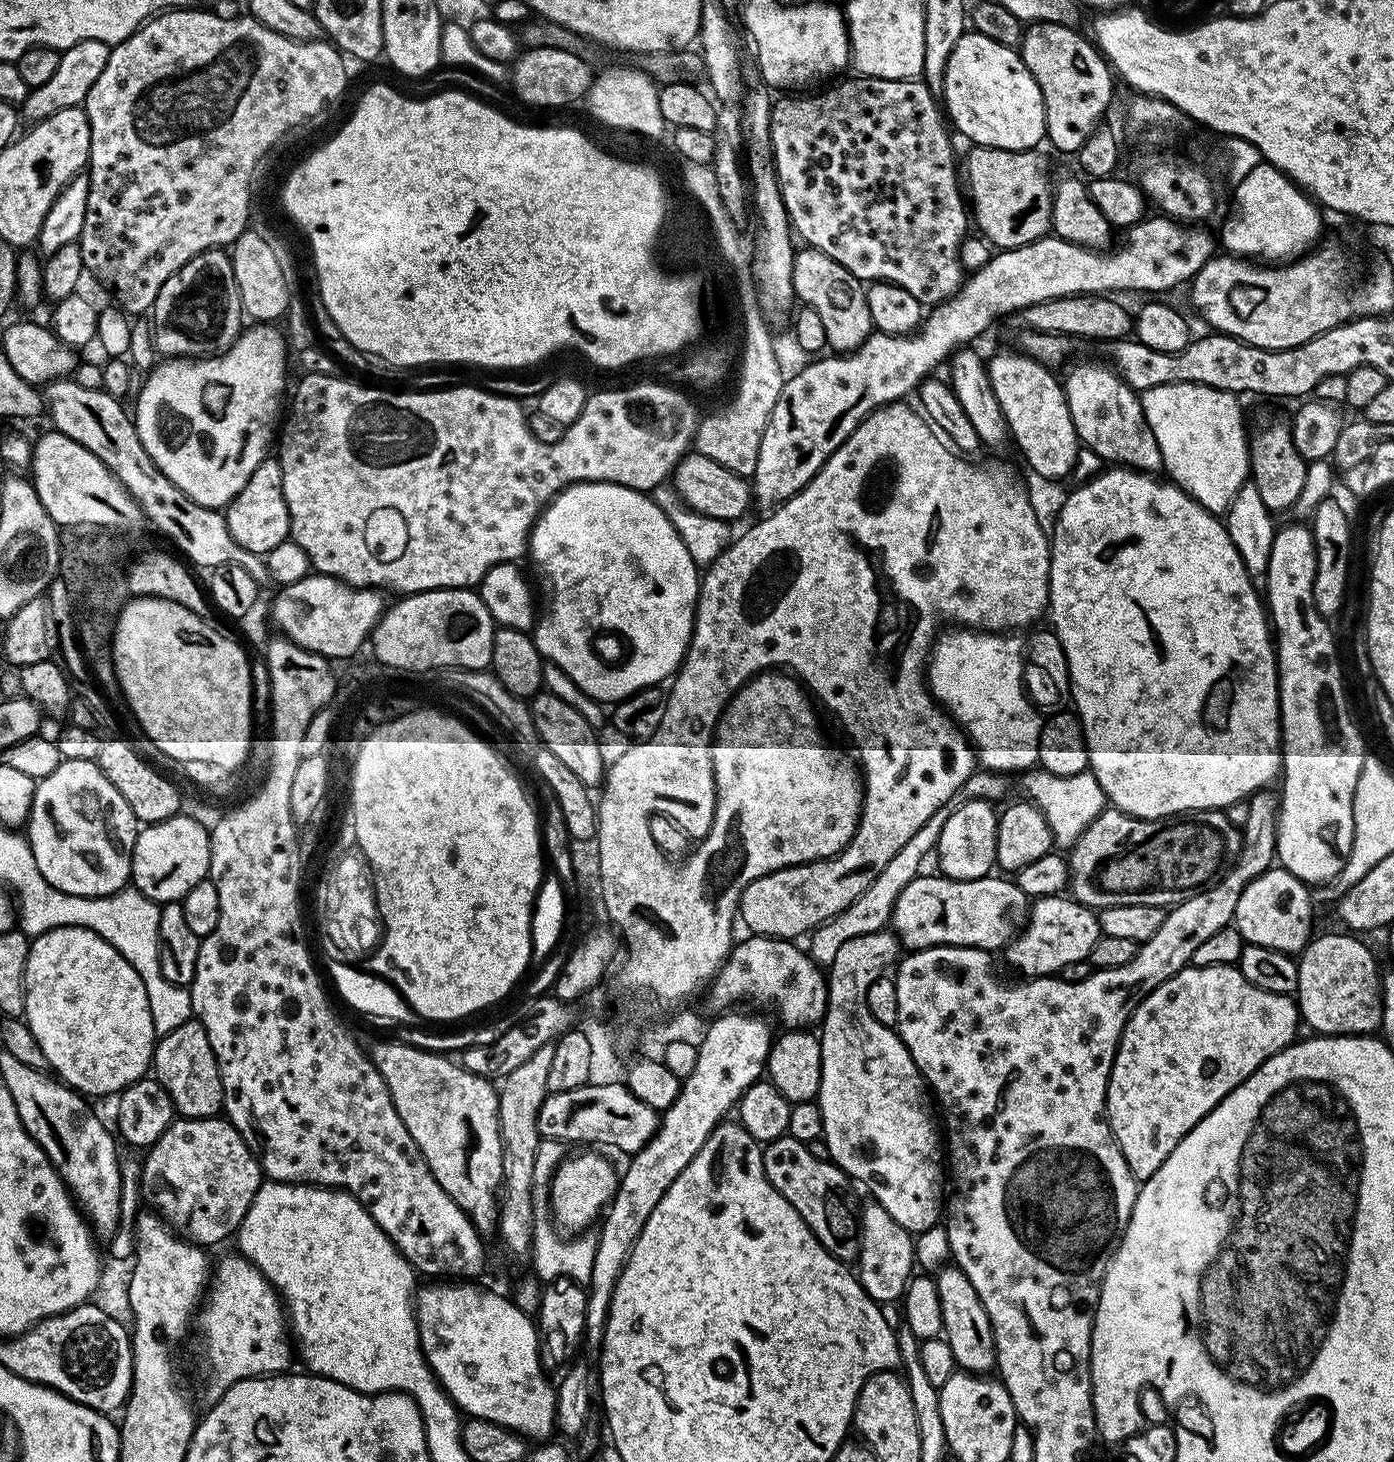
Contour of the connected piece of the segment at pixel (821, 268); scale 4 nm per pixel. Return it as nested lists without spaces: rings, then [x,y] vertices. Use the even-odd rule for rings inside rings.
[[[801,247],[794,258],[792,285],[801,305],[818,310],[818,318],[822,318],[822,327],[826,330],[828,348],[833,353],[852,352],[872,335],[874,329],[870,306],[866,306],[865,285],[856,280],[846,266],[838,266],[834,258],[822,254],[817,248]]]

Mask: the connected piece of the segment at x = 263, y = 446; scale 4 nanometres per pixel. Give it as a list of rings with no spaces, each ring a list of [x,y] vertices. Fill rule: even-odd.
[[[276,326],[265,328],[268,329],[264,332],[264,360],[168,358],[163,362],[157,363],[156,367],[143,377],[140,384],[140,393],[134,398],[134,404],[136,404],[136,412],[134,408],[136,429],[138,430],[138,438],[142,438],[142,446],[146,450],[146,454],[150,454],[154,466],[158,466],[158,470],[162,470],[162,474],[166,474],[166,478],[170,478],[170,482],[174,482],[174,486],[178,486],[178,490],[182,490],[182,494],[194,498],[194,502],[198,502],[198,506],[206,506],[207,508],[215,508],[217,510],[227,509],[228,504],[246,486],[250,474],[254,474],[254,470],[258,470],[260,463],[269,455],[268,447],[271,444],[273,447],[274,437],[277,435],[278,425],[282,420],[279,396],[284,392],[284,379],[288,376],[288,352],[290,353],[290,348],[286,343],[285,333],[281,329],[279,332]]]

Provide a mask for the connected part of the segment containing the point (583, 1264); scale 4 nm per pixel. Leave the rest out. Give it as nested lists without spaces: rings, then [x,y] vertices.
[[[541,1139],[538,1146],[538,1158],[534,1158],[534,1187],[532,1188],[532,1202],[536,1225],[532,1227],[532,1251],[530,1261],[532,1268],[541,1281],[551,1282],[566,1278],[573,1283],[586,1286],[590,1282],[590,1270],[594,1267],[594,1250],[596,1249],[596,1236],[592,1234],[576,1234],[568,1241],[558,1231],[550,1216],[550,1188],[552,1175],[556,1167],[566,1159],[565,1145],[558,1140]]]

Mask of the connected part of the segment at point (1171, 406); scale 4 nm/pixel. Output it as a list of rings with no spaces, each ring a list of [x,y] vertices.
[[[1167,384],[1166,386],[1154,386],[1140,396],[1140,405],[1144,411],[1146,422],[1150,426],[1150,430],[1154,430],[1154,438],[1158,438],[1158,450],[1162,450],[1162,458],[1164,459],[1163,471],[1165,473],[1169,472],[1167,475],[1170,477],[1171,483],[1176,484],[1186,494],[1194,497],[1206,511],[1217,514],[1227,513],[1228,508],[1232,505],[1234,498],[1238,494],[1238,490],[1250,476],[1250,436],[1249,433],[1244,433],[1244,416],[1240,413],[1240,404],[1236,400],[1239,399],[1231,392],[1223,392],[1217,388],[1202,386],[1201,384]]]

